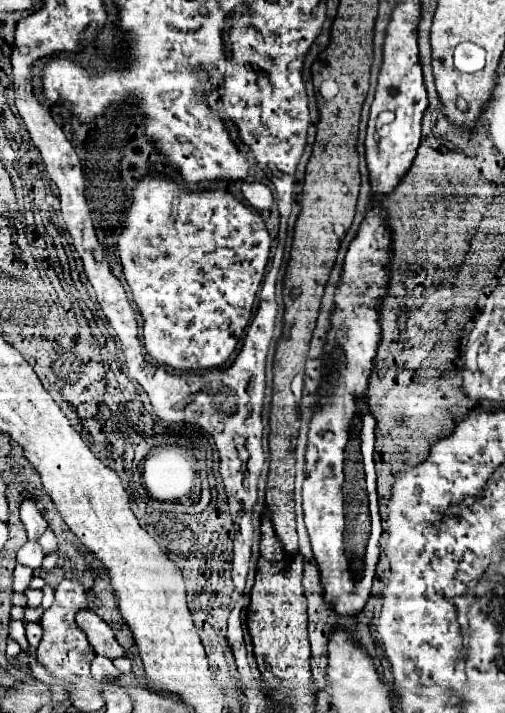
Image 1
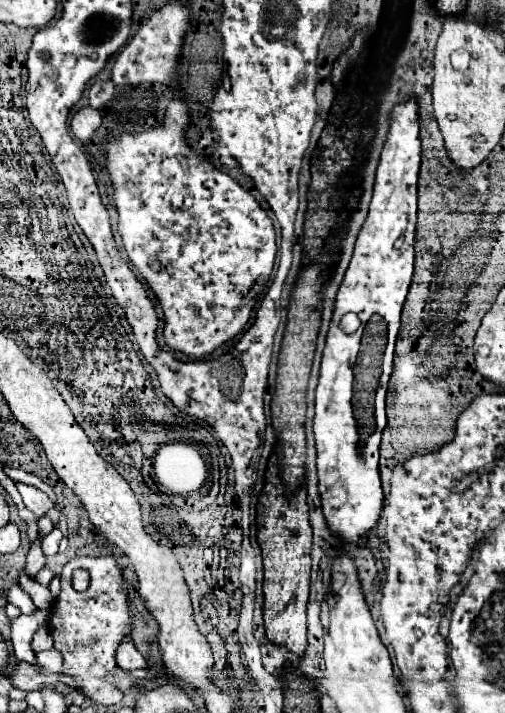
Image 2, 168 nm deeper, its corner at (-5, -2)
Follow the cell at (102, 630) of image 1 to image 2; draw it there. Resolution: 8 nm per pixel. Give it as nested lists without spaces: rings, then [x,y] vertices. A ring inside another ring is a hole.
[[[123,641],[119,647],[117,647],[117,665],[121,669],[127,669],[127,671],[133,671],[133,669],[145,669],[145,659],[141,657],[141,653],[133,647],[133,643],[129,641]]]

